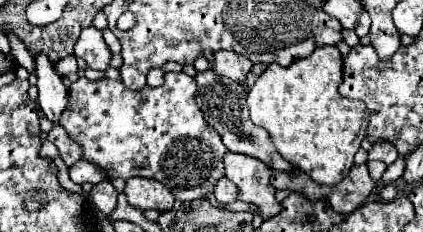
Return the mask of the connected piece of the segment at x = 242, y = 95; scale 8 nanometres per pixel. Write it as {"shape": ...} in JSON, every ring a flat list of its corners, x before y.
{"shape":[[211,68,205,70,205,72,199,72,195,76,195,82,197,82,195,100,201,106,201,112,205,114,207,124,213,126,219,132,219,136,223,138,223,144,225,144,227,150,239,152,239,154,247,154,247,156,255,156,261,162,265,162,267,166,271,166,273,170,291,172,293,166,279,156,279,152,275,150,275,146,271,142,271,136,263,128,255,126,249,120,249,110,247,110,247,104,245,104,247,92,245,92,243,84,233,82,229,78,219,78]]}

